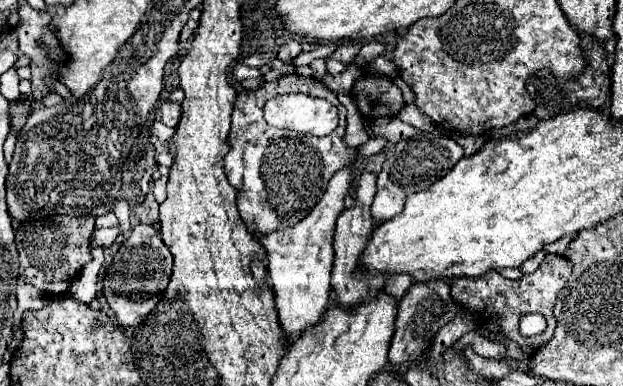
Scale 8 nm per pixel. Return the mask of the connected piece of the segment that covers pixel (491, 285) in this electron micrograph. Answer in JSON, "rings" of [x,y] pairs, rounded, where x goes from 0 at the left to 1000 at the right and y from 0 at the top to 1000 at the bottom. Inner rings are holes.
{"rings":[[[878,658],[875,674],[872,674],[872,684],[862,694],[862,705],[846,710],[846,715],[839,715],[833,725],[814,725],[814,720],[801,715],[791,699],[782,705],[782,710],[775,710],[769,725],[730,720],[730,725],[724,725],[724,767],[746,803],[766,813],[769,845],[778,839],[782,824],[795,824],[798,839],[801,839],[801,850],[804,850],[804,860],[817,881],[830,886],[833,896],[843,891],[843,896],[852,896],[852,902],[865,902],[865,896],[872,896],[875,886],[884,881],[884,865],[888,865],[888,855],[894,845],[884,798],[891,788],[891,767],[894,767],[897,746],[904,746],[910,736],[913,715],[917,715],[917,684],[913,684],[913,674],[904,668],[904,663]],[[846,808],[865,808],[865,813],[875,819],[878,850],[868,865],[862,865],[862,870],[839,870],[833,860],[833,819],[836,813],[846,813]]]}

